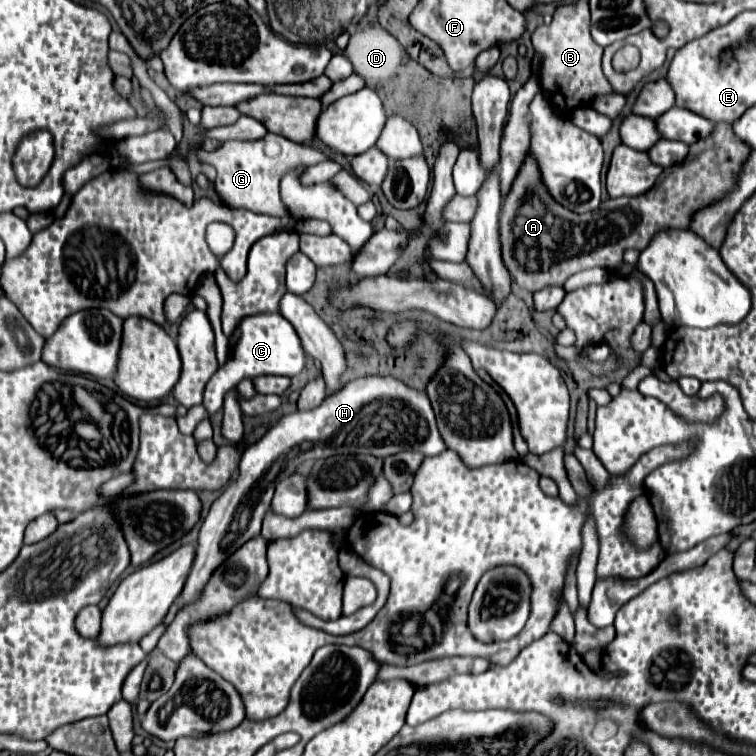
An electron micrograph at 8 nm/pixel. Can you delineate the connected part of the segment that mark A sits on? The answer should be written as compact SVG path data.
M717 123L717 129L707 139L701 139L689 147L689 157L685 157L683 163L671 165L661 173L657 185L653 189L649 189L649 193L639 195L639 197L609 199L609 201L603 201L601 207L595 209L593 213L577 215L577 213L565 209L563 205L559 205L551 197L549 189L543 183L537 159L531 153L527 153L517 177L511 183L509 193L505 193L505 197L503 197L503 205L501 205L499 239L501 239L503 263L505 263L507 271L511 273L511 277L515 279L515 283L531 293L535 293L547 285L563 285L569 275L573 275L581 269L603 267L603 269L613 271L615 265L619 265L623 261L625 249L633 247L633 249L643 251L651 243L655 233L665 231L665 229L685 229L685 225L689 225L689 213L693 213L693 209L701 209L701 205L705 205L705 201L713 201L713 197L717 197L717 193L725 193L725 189L729 189L729 185L733 185L733 173L737 173L737 165L741 165L741 161L747 155L749 155L749 149L745 149L745 145L741 145L741 141L737 141L737 137L733 137L731 125Z

